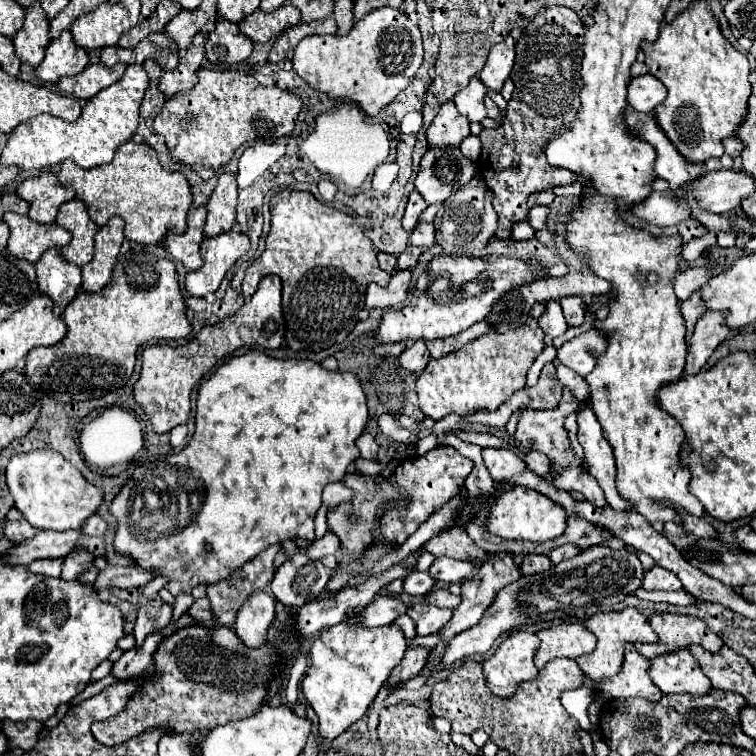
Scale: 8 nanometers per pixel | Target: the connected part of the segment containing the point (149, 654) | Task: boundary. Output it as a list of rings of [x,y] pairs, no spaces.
[[[183,614],[177,622],[171,622],[167,624],[165,628],[161,628],[159,632],[153,632],[149,634],[149,638],[143,642],[143,646],[137,646],[137,648],[131,648],[127,650],[113,666],[113,674],[119,678],[119,680],[125,680],[125,678],[135,678],[135,676],[141,676],[145,670],[149,670],[153,666],[153,656],[157,652],[157,648],[161,646],[161,642],[165,638],[169,638],[173,632],[181,630],[181,628],[187,628],[187,626],[193,626],[197,624],[195,618],[191,618],[189,614]]]

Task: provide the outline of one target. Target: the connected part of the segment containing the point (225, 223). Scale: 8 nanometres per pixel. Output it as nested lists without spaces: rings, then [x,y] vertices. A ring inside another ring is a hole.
[[[225,172],[219,176],[219,182],[207,202],[207,222],[205,222],[207,238],[219,236],[233,228],[235,206],[237,206],[237,182],[233,174]]]

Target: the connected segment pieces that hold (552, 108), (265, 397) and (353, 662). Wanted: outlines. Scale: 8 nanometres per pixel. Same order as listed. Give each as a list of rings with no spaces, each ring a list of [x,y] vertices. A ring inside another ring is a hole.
[[[545,6],[525,26],[521,40],[517,40],[517,56],[511,72],[515,92],[507,104],[507,120],[497,130],[483,130],[479,134],[483,144],[479,168],[495,194],[493,208],[499,214],[499,238],[507,238],[513,226],[527,218],[529,194],[577,182],[577,174],[547,162],[545,148],[549,140],[569,128],[579,112],[583,34],[585,24],[571,8]]]
[[[251,350],[241,356],[233,356],[233,358],[225,360],[199,386],[195,434],[189,440],[189,446],[185,450],[181,450],[179,454],[165,458],[167,466],[149,464],[149,468],[147,468],[147,464],[145,466],[139,464],[135,468],[133,476],[129,478],[129,482],[121,488],[117,498],[111,502],[109,510],[113,512],[113,516],[119,522],[117,536],[115,536],[115,548],[121,554],[131,556],[143,568],[157,568],[157,574],[169,578],[169,584],[165,588],[173,596],[177,596],[181,592],[191,592],[197,584],[213,584],[213,582],[227,580],[237,568],[241,568],[241,564],[245,564],[247,560],[251,560],[253,556],[257,556],[259,552],[263,552],[265,548],[269,548],[275,542],[281,542],[281,540],[287,540],[293,536],[315,540],[313,518],[321,506],[321,492],[329,482],[341,482],[343,476],[347,474],[347,466],[359,458],[359,448],[355,446],[355,440],[363,434],[363,430],[367,426],[367,418],[369,418],[367,398],[363,394],[359,378],[353,372],[327,370],[313,360],[297,360],[297,358],[279,360],[279,358],[267,356],[265,352],[259,352],[259,350]],[[153,488],[159,492],[159,500],[153,500]]]
[[[353,616],[323,630],[311,646],[311,666],[301,680],[303,694],[319,716],[319,738],[335,740],[355,724],[375,700],[391,670],[403,660],[407,640],[397,624],[367,628]]]

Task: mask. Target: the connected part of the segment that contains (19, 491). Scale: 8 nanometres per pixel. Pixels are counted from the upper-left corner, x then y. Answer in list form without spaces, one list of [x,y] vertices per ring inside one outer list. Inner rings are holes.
[[[49,448],[15,454],[7,464],[7,486],[15,508],[39,530],[81,528],[85,524],[83,520],[93,516],[103,502],[103,490],[91,484],[67,458]]]

